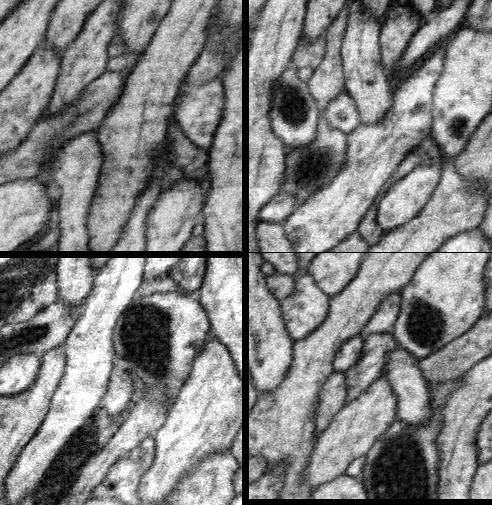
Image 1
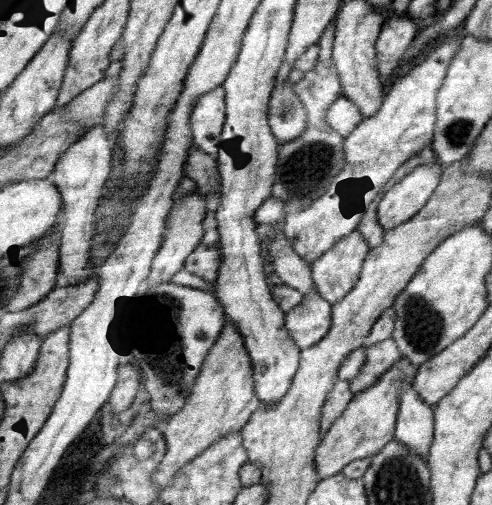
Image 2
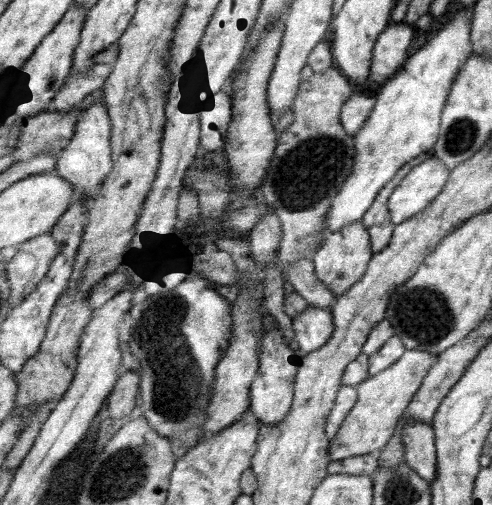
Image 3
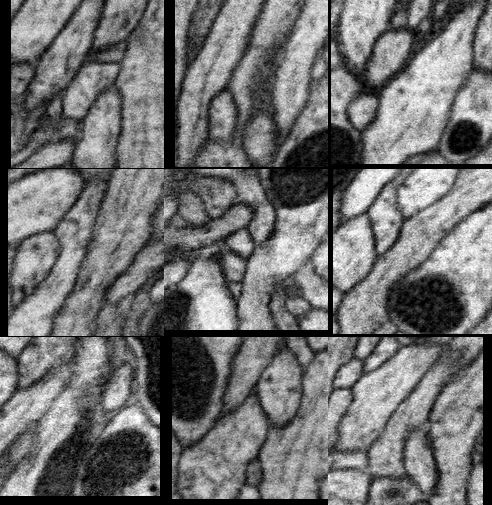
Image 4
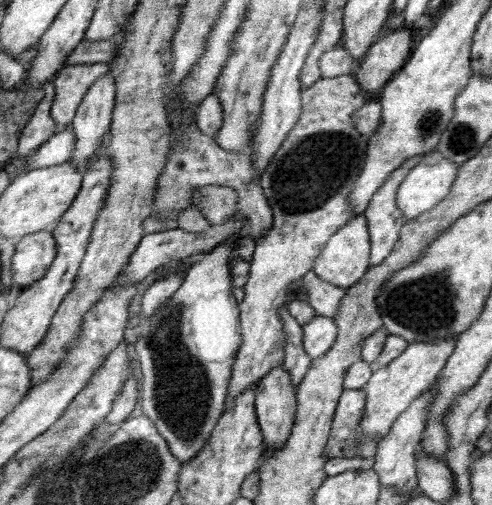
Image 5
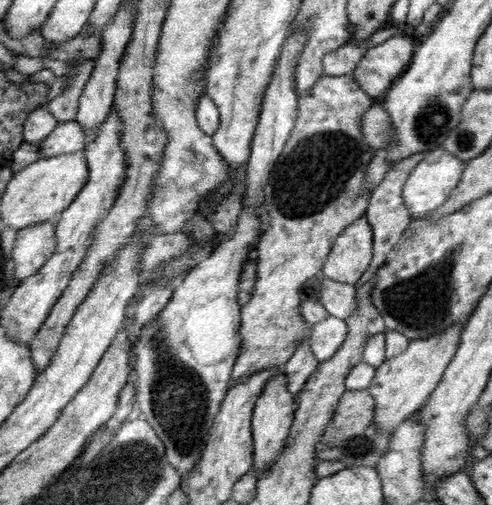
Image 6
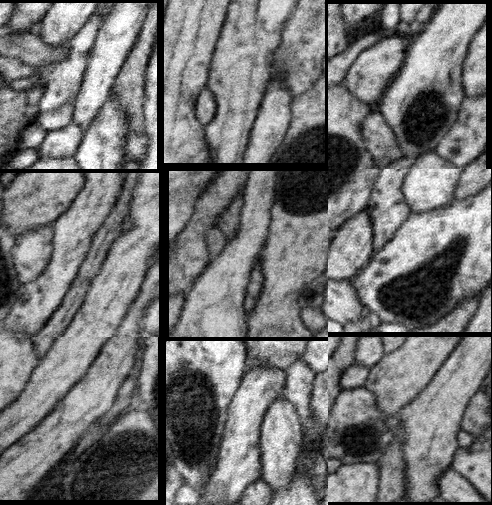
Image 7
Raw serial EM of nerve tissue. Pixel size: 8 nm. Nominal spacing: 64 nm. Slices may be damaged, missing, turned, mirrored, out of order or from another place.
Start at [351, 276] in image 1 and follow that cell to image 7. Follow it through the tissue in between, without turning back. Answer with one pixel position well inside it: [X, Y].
[352, 248]

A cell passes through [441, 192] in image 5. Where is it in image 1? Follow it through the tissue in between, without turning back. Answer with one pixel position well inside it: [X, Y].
[407, 197]

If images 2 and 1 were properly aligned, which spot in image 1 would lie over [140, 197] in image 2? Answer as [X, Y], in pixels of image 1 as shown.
[132, 192]

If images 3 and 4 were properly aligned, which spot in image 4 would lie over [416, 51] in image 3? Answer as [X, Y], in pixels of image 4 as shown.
[418, 55]

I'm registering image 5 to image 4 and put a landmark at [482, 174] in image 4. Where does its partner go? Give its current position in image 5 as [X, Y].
[477, 175]

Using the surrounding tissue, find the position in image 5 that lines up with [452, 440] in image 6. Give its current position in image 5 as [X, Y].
[443, 435]

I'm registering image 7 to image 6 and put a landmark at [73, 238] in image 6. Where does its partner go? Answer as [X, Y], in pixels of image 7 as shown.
[69, 246]

